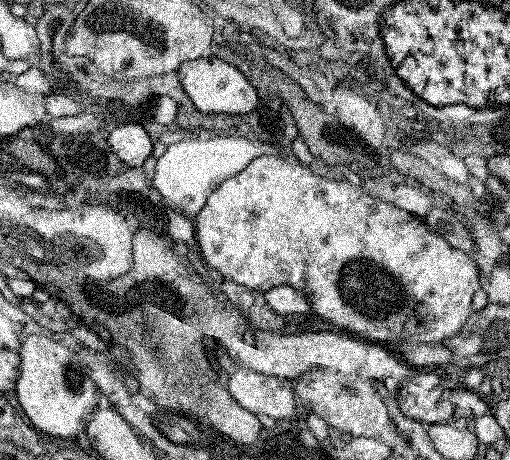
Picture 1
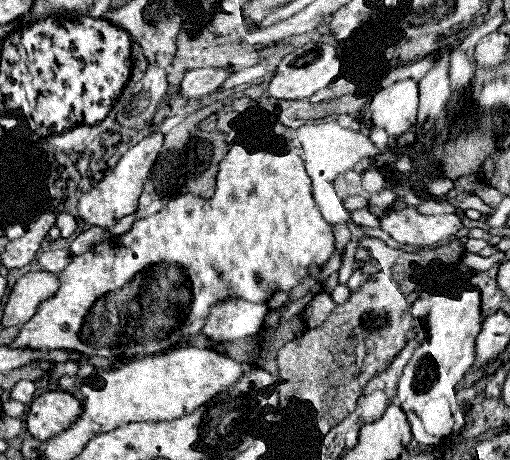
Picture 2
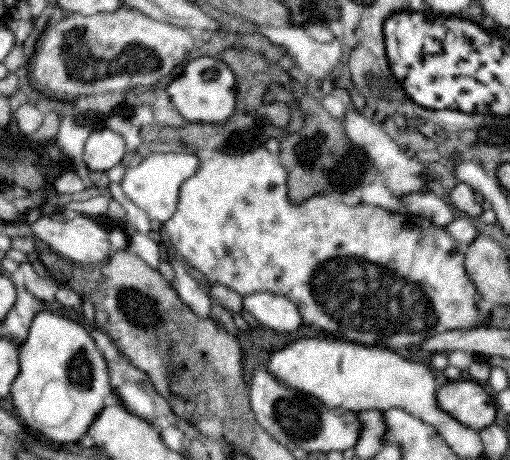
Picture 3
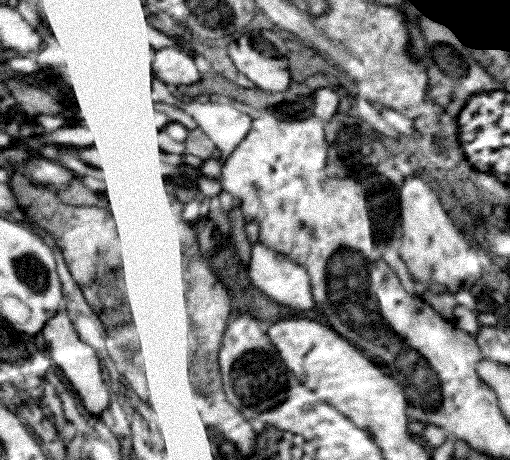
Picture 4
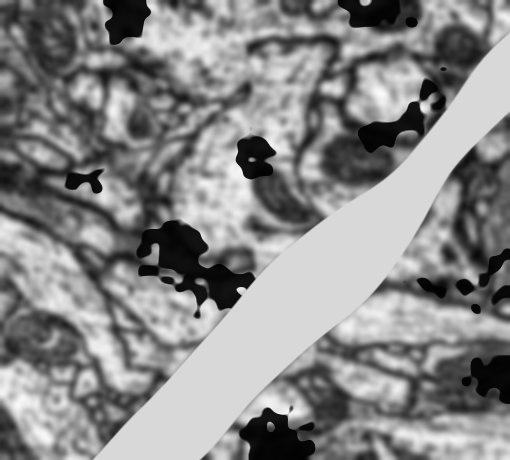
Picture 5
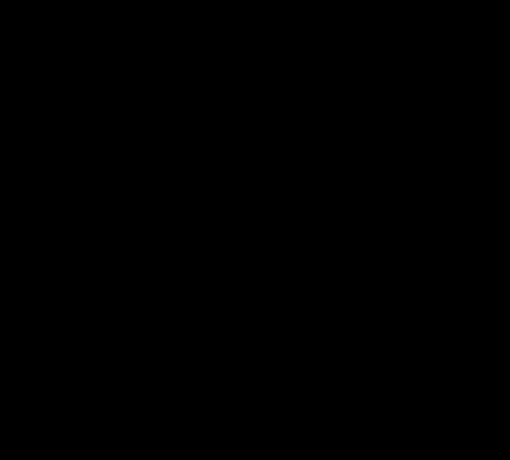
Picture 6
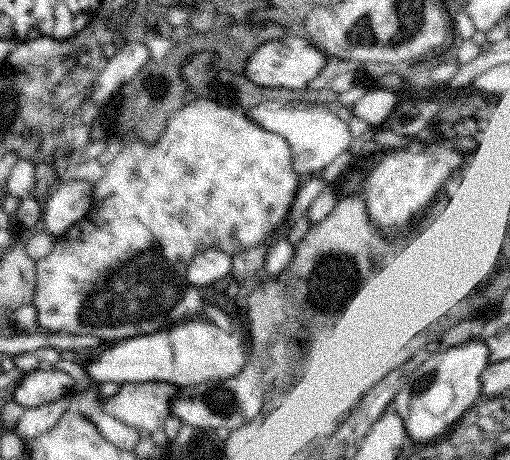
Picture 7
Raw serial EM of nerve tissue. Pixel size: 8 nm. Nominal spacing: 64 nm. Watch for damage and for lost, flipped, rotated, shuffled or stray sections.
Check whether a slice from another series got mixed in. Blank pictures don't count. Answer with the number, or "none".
5

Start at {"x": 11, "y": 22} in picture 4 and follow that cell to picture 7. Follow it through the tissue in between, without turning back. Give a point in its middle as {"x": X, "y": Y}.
{"x": 442, "y": 73}

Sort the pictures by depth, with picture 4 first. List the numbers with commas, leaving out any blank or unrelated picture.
4, 2, 3, 7, 1

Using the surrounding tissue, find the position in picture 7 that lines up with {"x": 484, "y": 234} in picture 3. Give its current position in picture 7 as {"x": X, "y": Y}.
{"x": 12, "y": 255}

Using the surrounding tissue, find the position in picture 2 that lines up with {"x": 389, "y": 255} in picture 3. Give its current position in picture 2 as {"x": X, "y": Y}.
{"x": 125, "y": 268}

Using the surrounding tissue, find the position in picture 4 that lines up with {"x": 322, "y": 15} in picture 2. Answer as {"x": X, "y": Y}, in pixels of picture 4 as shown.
{"x": 266, "y": 1}

